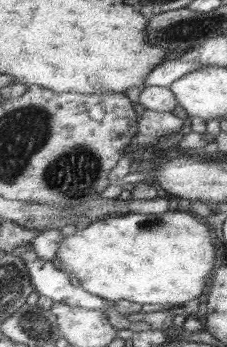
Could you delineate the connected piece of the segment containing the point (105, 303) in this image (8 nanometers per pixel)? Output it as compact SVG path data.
M31 243L25 244L25 252L19 255L25 260L32 281L36 284L37 291L53 302L77 305L83 309L107 311L107 307L115 308L114 302L97 297L85 291L80 285L71 283L69 274L55 267L53 259L43 260L37 256Z

